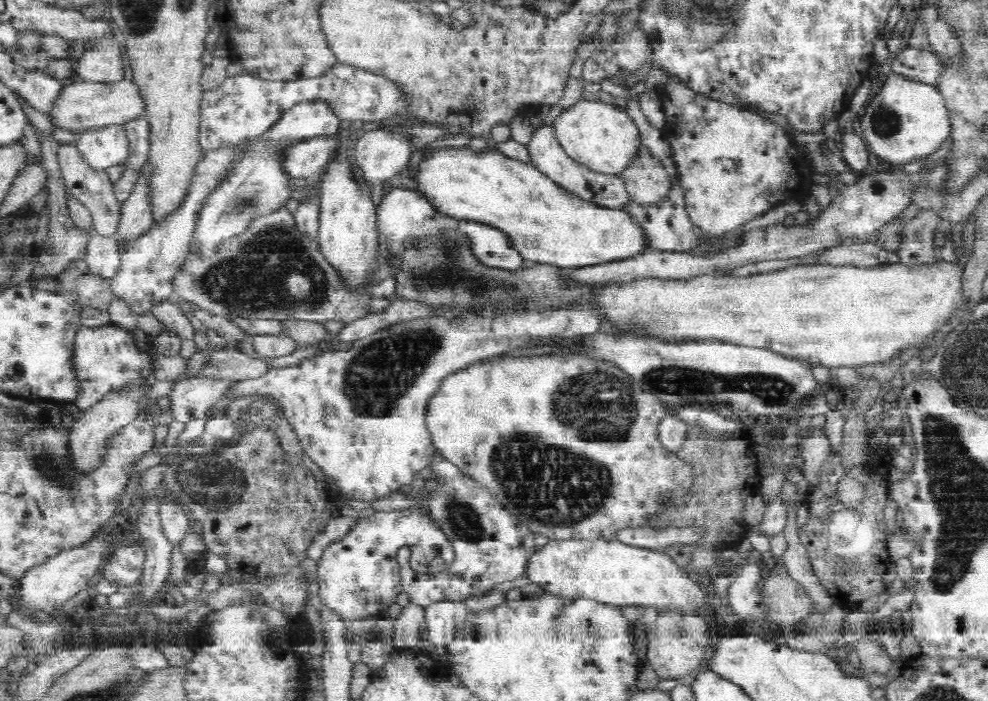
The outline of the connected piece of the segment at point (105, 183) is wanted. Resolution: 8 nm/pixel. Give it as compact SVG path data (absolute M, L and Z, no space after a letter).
M75 145L61 146L58 151L58 159L60 159L60 169L62 169L62 175L64 175L67 192L89 208L95 234L104 237L117 235L123 204L118 201L113 182L109 180L106 172L94 171L89 168L89 165L85 164L84 160L81 160L80 153L76 151Z

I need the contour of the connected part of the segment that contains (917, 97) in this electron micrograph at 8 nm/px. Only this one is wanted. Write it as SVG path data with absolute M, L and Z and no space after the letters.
M894 74L885 77L880 91L868 101L858 120L873 152L896 168L932 155L950 138L952 128L945 98L935 85Z

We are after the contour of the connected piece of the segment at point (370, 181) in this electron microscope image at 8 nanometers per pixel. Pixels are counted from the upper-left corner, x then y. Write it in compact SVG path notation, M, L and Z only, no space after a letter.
M370 126L362 131L362 136L355 144L354 160L356 160L357 169L362 172L366 185L371 188L381 182L387 182L396 175L406 174L411 153L410 143L400 133L390 133Z

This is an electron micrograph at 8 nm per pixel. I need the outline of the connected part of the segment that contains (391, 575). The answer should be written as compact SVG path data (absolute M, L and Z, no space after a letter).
M410 509L361 513L360 517L356 517L356 520L354 520L354 524L348 528L348 532L344 536L340 536L340 540L330 542L324 548L322 556L317 560L318 602L323 603L326 608L336 611L345 622L362 619L368 615L384 615L388 607L396 602L396 596L403 591L401 582L398 580L397 552L400 546L406 546L406 544L411 549L414 570L440 572L454 558L452 545L444 536L444 533L428 517L418 515Z

